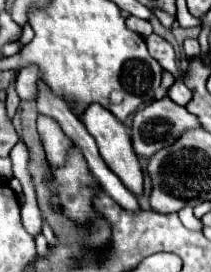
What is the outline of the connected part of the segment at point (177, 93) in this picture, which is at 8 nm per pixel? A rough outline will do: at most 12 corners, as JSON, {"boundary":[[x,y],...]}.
{"boundary":[[181,79],[169,87],[169,95],[177,105],[187,105],[191,91]]}

